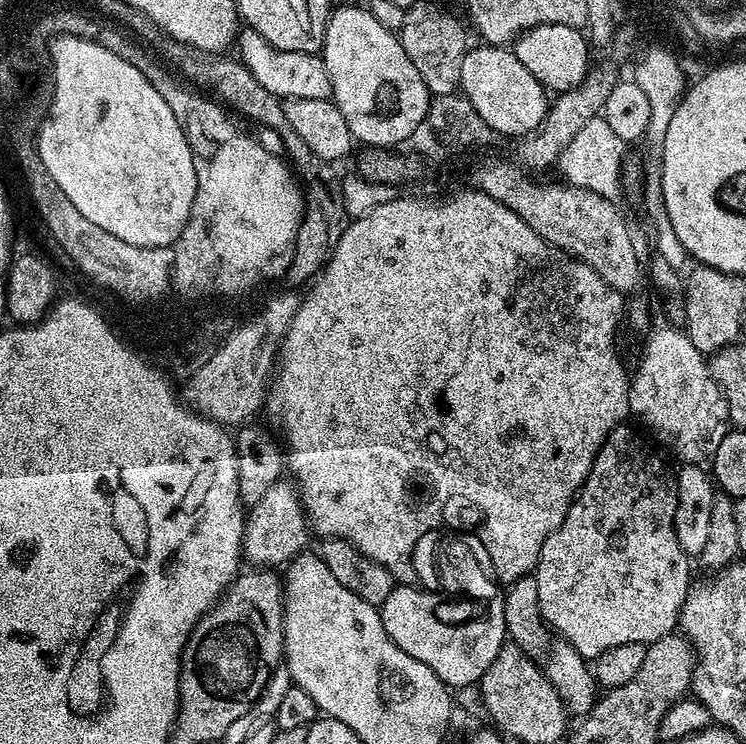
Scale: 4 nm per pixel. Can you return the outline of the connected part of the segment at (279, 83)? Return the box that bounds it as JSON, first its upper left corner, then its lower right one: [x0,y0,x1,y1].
[238,27,332,101]

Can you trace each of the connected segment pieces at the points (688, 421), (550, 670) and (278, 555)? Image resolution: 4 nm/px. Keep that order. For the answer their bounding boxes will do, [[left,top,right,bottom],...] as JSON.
[[629,327,730,464],[502,575,598,718],[242,478,310,570]]

